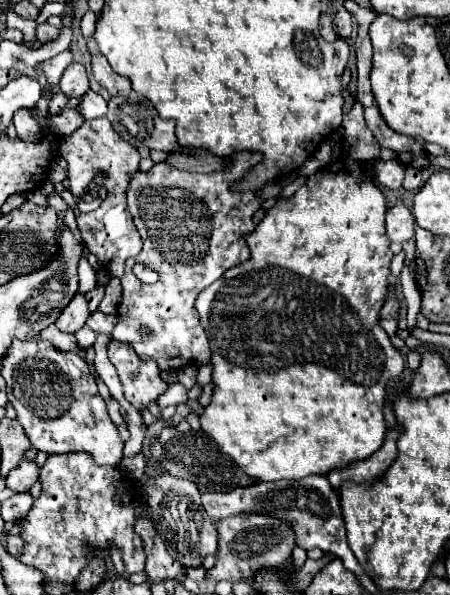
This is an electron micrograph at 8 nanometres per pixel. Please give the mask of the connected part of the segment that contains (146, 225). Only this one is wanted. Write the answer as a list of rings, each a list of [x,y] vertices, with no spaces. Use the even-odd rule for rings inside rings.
[[[230,154],[230,164],[226,170],[212,172],[212,174],[196,174],[178,170],[168,164],[154,164],[150,172],[138,172],[128,188],[128,210],[134,216],[134,224],[144,240],[144,248],[138,256],[126,260],[126,272],[122,276],[122,302],[118,306],[118,324],[112,330],[112,338],[132,346],[132,350],[146,362],[156,360],[160,370],[178,370],[186,364],[198,362],[206,364],[212,358],[212,350],[208,344],[208,336],[200,324],[198,312],[194,308],[196,296],[218,280],[226,270],[238,266],[250,258],[250,248],[246,246],[244,236],[254,230],[252,216],[260,210],[262,200],[256,198],[254,192],[234,194],[230,192],[230,184],[240,180],[250,166],[260,162],[260,154]],[[134,264],[148,264],[152,270],[158,272],[158,282],[144,284],[132,272]],[[140,328],[150,328],[152,336],[142,336]]]

